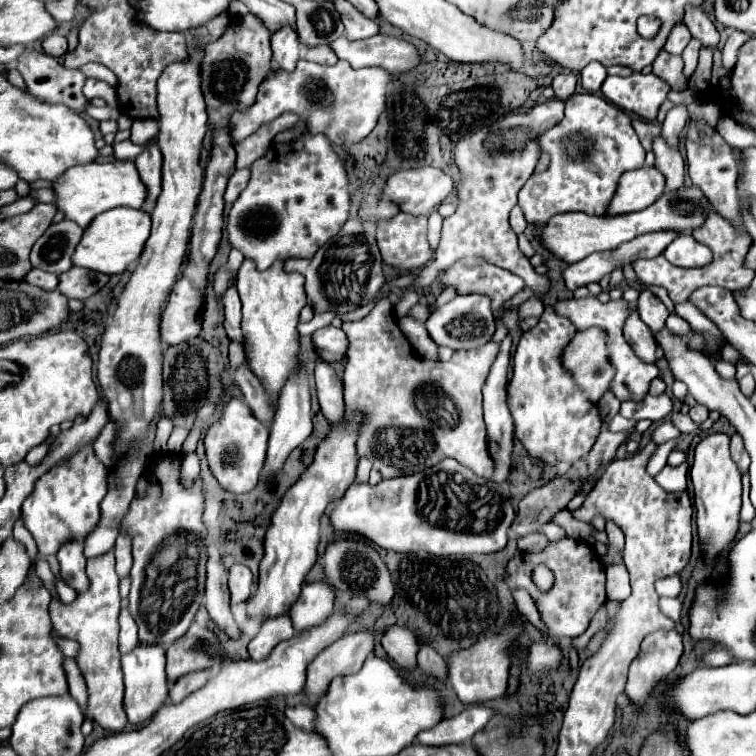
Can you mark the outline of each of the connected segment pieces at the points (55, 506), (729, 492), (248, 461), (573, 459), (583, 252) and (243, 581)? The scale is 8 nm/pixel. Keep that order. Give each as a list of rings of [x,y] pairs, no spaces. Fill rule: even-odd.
[[[93,443],[59,461],[37,483],[21,511],[41,555],[55,555],[69,541],[83,541],[101,521],[101,501],[107,493],[107,469],[95,457]]]
[[[711,433],[697,443],[695,463],[691,467],[691,481],[695,487],[699,539],[705,543],[707,559],[713,561],[715,555],[721,553],[735,537],[741,509],[741,471],[737,469],[737,463],[731,457],[727,433]]]
[[[231,399],[225,405],[221,417],[213,421],[203,439],[209,467],[223,489],[227,489],[229,493],[249,493],[255,489],[255,485],[259,483],[259,473],[265,463],[267,437],[269,425],[257,421],[251,409],[241,399]]]
[[[545,307],[539,323],[521,335],[513,355],[507,405],[513,417],[515,437],[523,443],[527,453],[539,461],[545,461],[545,455],[553,455],[561,463],[575,465],[589,455],[603,427],[597,403],[587,401],[585,391],[561,365],[561,353],[575,333],[577,329],[567,317],[557,315],[553,307]]]
[[[681,187],[679,191],[665,191],[653,205],[639,213],[625,213],[625,215],[585,215],[585,213],[561,213],[553,215],[547,225],[539,229],[539,243],[557,259],[565,263],[577,263],[591,253],[617,249],[617,245],[635,239],[637,235],[651,233],[651,231],[689,231],[699,227],[705,215],[711,211],[709,201],[697,187]]]
[[[233,565],[229,569],[229,591],[231,591],[231,603],[243,603],[251,595],[253,575],[247,565]]]

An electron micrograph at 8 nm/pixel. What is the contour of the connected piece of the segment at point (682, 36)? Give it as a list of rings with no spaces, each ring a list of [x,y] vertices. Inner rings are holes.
[[[677,21],[677,25],[673,25],[669,37],[667,37],[667,43],[665,43],[665,51],[673,53],[673,55],[681,55],[683,49],[687,47],[691,39],[691,33],[689,29],[685,29],[685,23],[683,21]]]

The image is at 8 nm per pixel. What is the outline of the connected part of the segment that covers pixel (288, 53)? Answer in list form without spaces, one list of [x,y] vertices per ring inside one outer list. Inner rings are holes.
[[[289,25],[281,27],[277,33],[271,35],[271,49],[273,49],[273,59],[279,63],[279,67],[285,71],[293,71],[299,59],[297,31]]]

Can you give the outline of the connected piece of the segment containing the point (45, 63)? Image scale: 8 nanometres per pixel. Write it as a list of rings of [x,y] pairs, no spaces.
[[[31,49],[31,51],[25,51],[19,59],[17,59],[17,69],[19,73],[23,75],[25,79],[25,85],[27,85],[27,91],[37,97],[39,101],[45,101],[49,105],[55,105],[55,103],[63,103],[65,107],[69,107],[71,111],[75,113],[85,113],[87,105],[89,105],[89,99],[83,95],[83,83],[85,83],[85,75],[81,71],[71,71],[71,69],[65,69],[61,67],[59,59],[55,57],[49,57],[45,55],[41,49]]]

